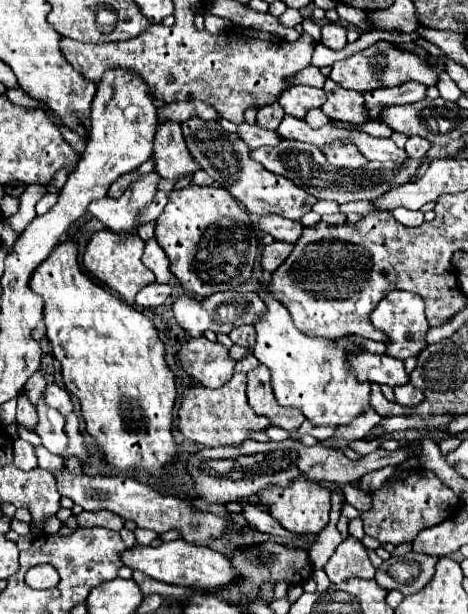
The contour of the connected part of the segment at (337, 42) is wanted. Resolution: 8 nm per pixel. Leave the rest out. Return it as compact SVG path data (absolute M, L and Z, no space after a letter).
M327 23L321 27L321 43L333 51L341 51L347 45L347 29L339 23Z

